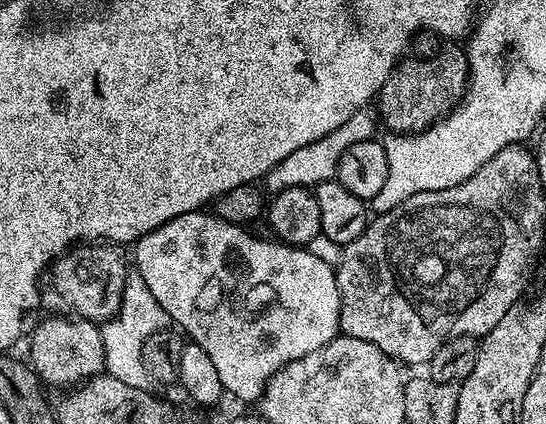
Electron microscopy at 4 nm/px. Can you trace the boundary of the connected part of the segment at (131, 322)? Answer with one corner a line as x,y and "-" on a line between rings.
138,271
128,276
123,306
118,317
102,326
107,355
106,370
110,376
121,379
121,383
129,383
129,387
147,389
152,384
152,379
143,362
143,348
154,333
162,333
168,328
169,318
165,307
157,303
157,299
153,297
153,291
149,291
149,287
145,285
145,279

